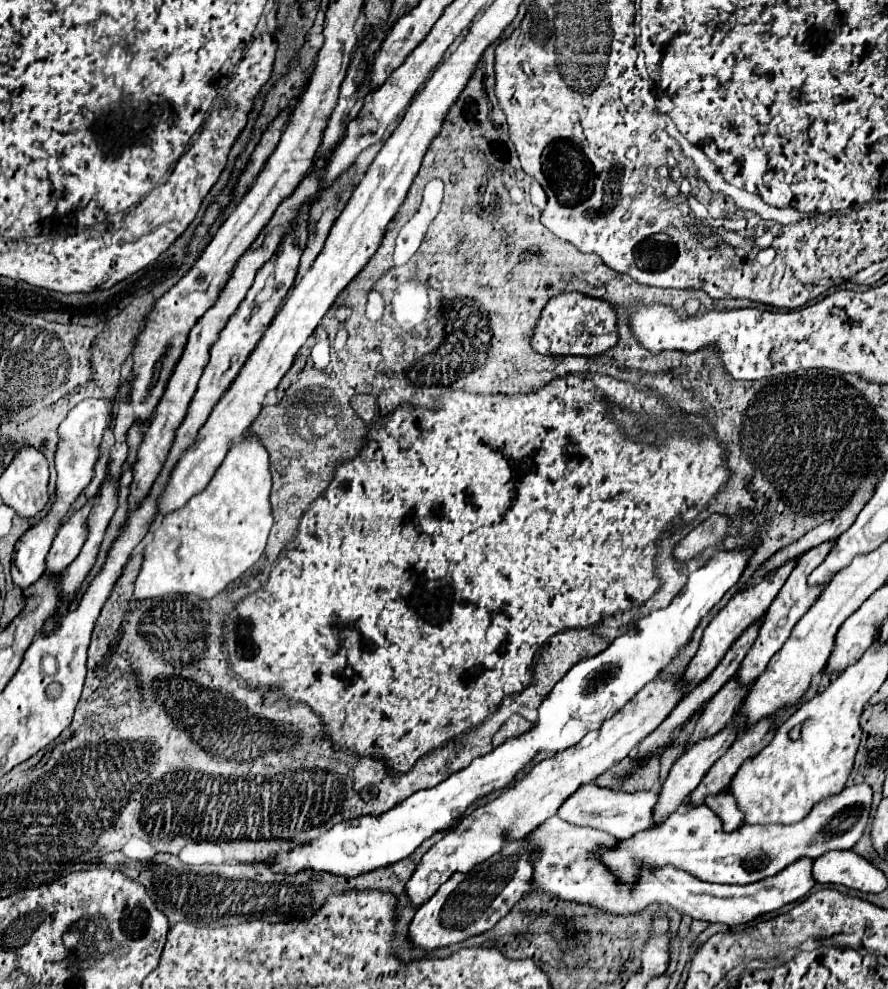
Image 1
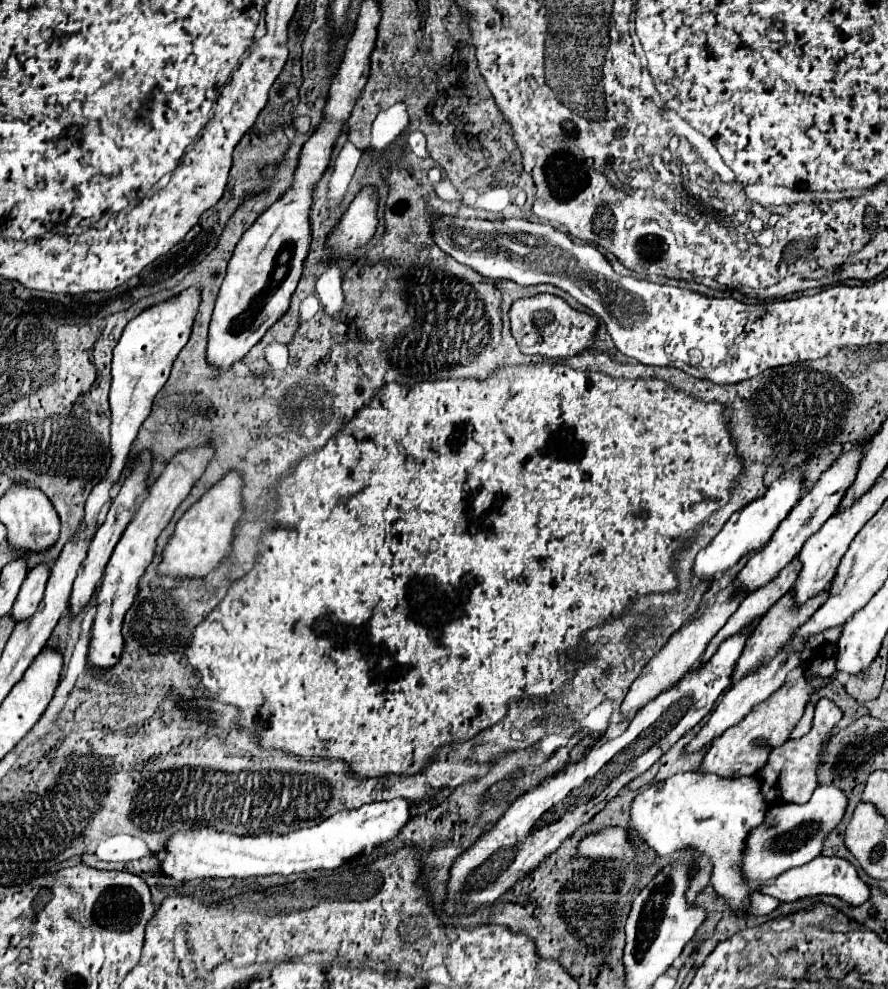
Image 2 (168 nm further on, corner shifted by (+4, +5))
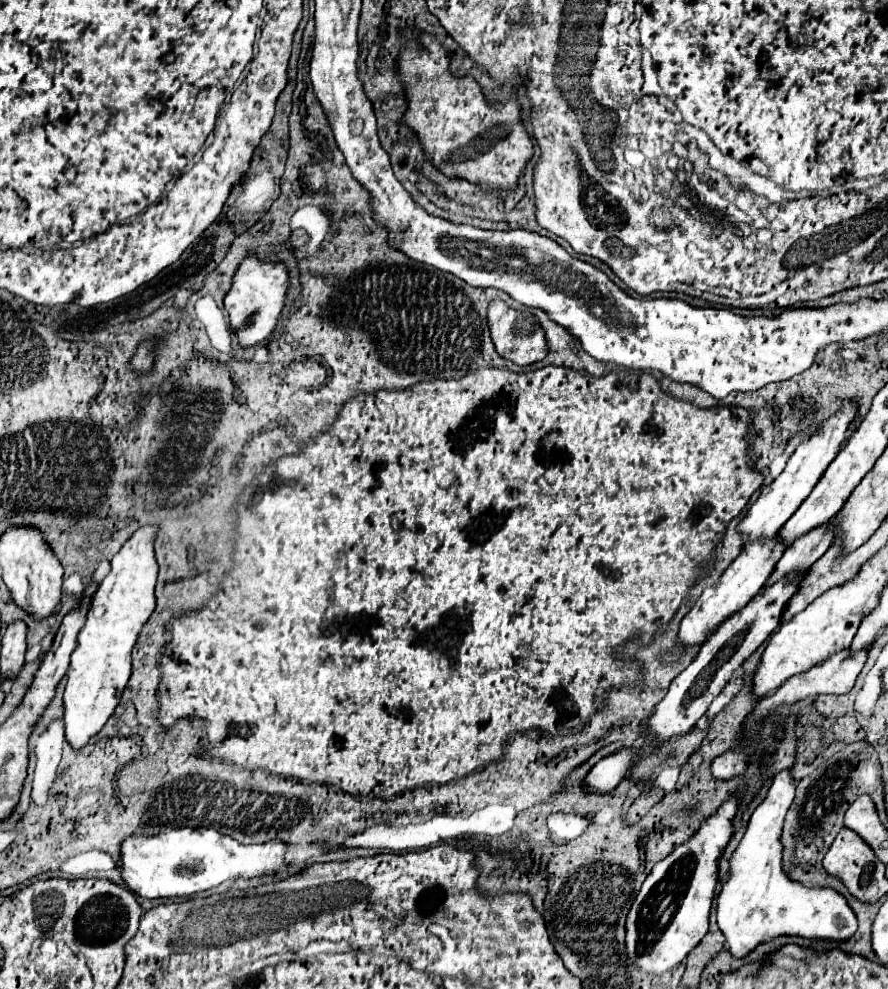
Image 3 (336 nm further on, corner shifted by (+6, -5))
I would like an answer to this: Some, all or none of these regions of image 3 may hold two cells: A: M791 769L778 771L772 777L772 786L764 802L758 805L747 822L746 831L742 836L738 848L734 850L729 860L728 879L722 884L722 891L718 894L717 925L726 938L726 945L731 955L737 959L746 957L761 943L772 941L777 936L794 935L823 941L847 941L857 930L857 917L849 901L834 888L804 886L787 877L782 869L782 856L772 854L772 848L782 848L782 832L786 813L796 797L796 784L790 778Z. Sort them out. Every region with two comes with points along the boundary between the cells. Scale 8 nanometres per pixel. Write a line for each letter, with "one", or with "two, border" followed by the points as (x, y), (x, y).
A: one

